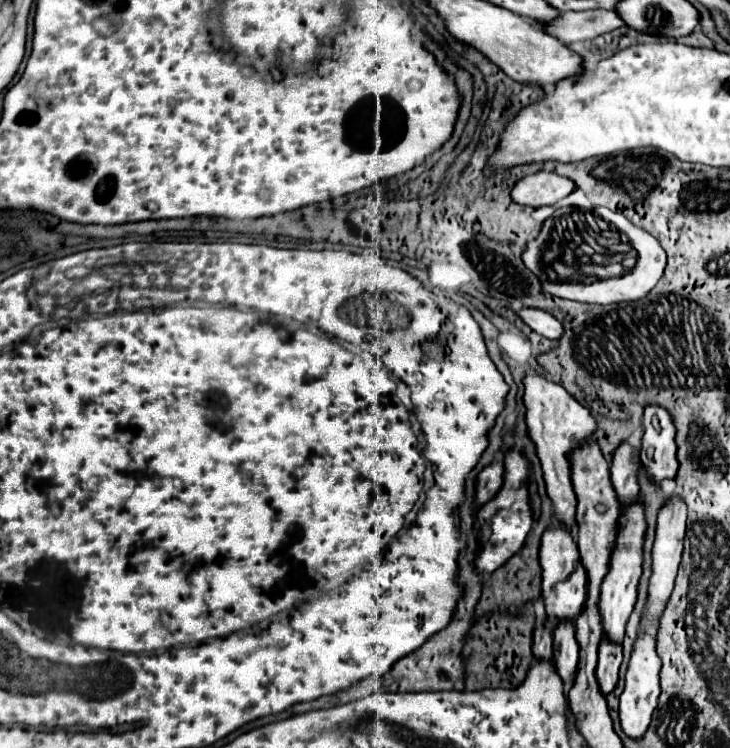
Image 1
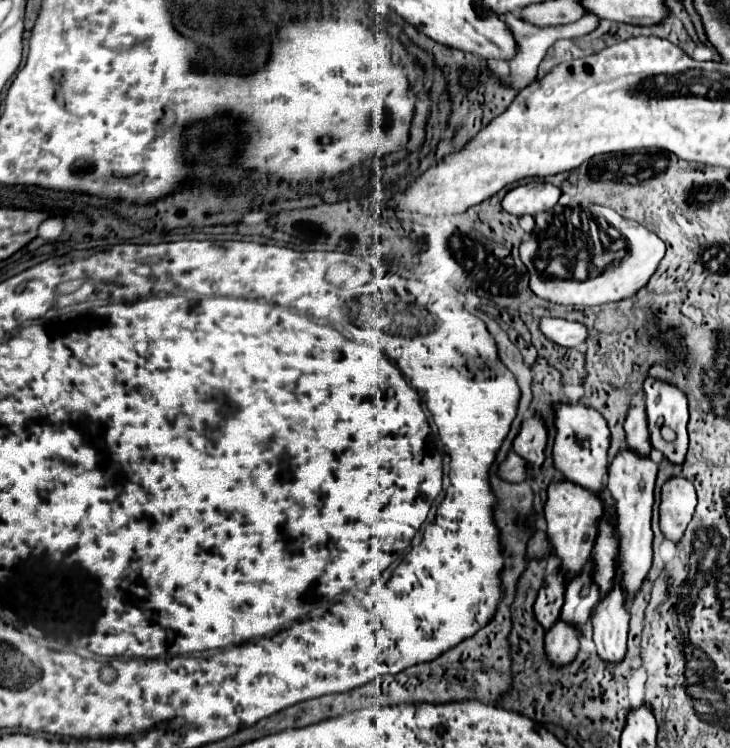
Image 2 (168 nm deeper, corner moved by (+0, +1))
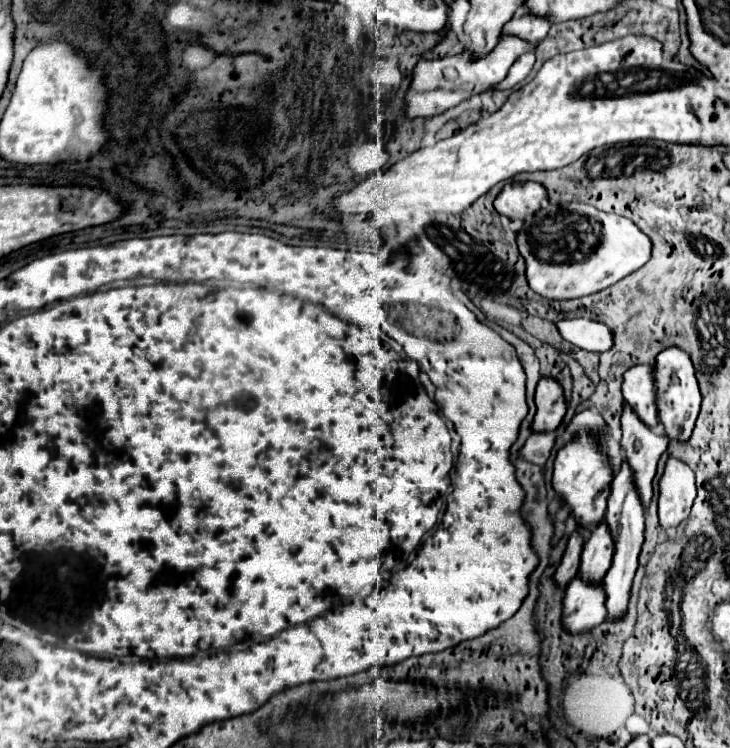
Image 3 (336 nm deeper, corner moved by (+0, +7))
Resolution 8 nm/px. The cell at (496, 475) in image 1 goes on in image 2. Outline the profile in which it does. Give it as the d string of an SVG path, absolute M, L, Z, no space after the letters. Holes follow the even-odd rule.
M515 452L507 454L507 458L499 464L497 474L505 482L523 482L529 478L529 470L525 468L525 460L521 456L517 456Z

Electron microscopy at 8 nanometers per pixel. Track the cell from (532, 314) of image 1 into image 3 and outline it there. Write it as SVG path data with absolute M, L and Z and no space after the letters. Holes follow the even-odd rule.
M567 318L557 324L561 336L589 352L607 352L613 346L613 332L609 326L587 320L587 318Z

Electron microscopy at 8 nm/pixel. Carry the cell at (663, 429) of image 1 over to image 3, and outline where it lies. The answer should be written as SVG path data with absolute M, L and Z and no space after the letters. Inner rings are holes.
M667 348L657 356L655 364L655 378L657 378L657 408L659 420L667 426L689 426L689 414L697 418L697 410L701 406L701 392L695 378L695 366L691 358L681 348ZM673 410L673 412L667 412ZM669 414L669 416L665 416Z

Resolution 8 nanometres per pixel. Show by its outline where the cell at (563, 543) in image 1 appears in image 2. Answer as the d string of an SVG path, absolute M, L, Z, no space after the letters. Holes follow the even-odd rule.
M555 482L549 486L549 500L545 504L545 520L547 520L547 540L551 544L551 552L561 560L559 568L567 580L575 578L591 558L593 542L597 536L597 520L603 514L603 502L591 494L589 490L575 486L573 482Z

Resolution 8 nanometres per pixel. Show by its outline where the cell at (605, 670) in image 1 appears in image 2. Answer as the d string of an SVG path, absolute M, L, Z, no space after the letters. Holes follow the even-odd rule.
M617 580L611 594L597 604L591 622L597 654L603 658L603 662L621 662L627 652L629 612L625 606L625 594Z

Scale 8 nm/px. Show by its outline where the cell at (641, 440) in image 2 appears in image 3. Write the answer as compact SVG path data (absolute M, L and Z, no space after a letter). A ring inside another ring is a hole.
M635 364L623 374L623 398L637 412L647 426L657 426L655 408L655 368L649 364Z

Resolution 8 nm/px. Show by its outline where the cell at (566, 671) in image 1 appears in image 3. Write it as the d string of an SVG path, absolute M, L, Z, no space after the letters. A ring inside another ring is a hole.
M601 520L587 536L583 556L581 556L579 576L591 582L603 580L603 576L611 566L613 554L615 554L615 540L611 536L607 522Z

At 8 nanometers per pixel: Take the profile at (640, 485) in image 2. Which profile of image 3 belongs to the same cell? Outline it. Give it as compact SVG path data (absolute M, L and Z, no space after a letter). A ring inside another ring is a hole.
M629 404L623 406L621 428L623 428L621 446L625 448L627 462L633 468L633 478L641 494L641 502L643 506L649 506L651 496L653 496L651 482L657 470L657 462L661 454L667 450L669 436L655 434L651 428L647 428L647 424L643 424L639 416L635 416Z

